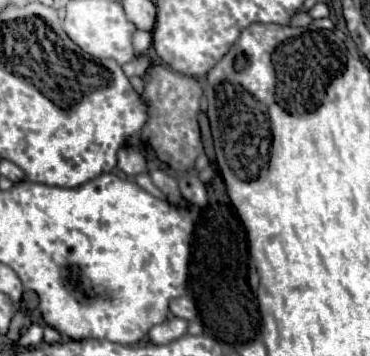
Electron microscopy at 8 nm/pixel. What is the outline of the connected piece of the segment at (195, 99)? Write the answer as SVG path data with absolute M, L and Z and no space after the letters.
M155 64L149 68L149 80L143 92L143 98L149 102L149 122L141 130L141 138L157 152L161 162L177 172L189 172L195 166L197 156L203 154L197 122L197 114L201 112L201 96L201 80L179 74L165 64Z

